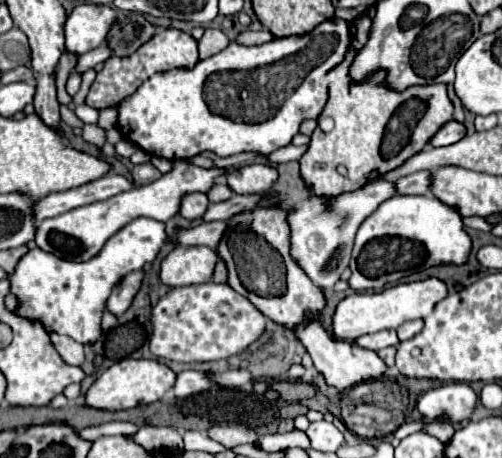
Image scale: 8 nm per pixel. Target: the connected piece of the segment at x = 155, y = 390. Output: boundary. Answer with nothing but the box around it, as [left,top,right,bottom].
[85,360,175,410]

